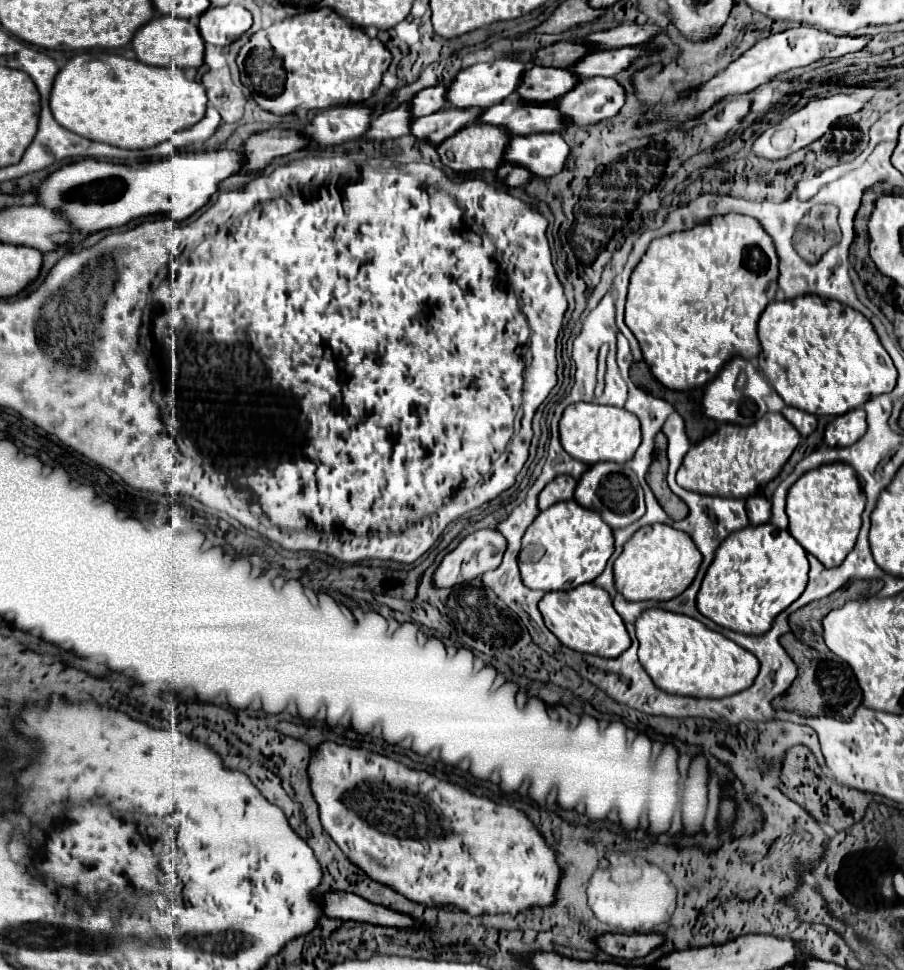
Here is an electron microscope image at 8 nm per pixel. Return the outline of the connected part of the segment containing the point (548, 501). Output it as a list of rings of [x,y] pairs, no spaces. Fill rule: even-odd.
[[[568,474],[556,476],[556,478],[554,478],[550,484],[546,484],[546,488],[540,492],[540,498],[538,498],[540,510],[546,510],[546,508],[550,508],[552,504],[562,502],[562,500],[572,500],[574,488],[576,488],[576,480],[574,480],[572,476],[568,476]]]

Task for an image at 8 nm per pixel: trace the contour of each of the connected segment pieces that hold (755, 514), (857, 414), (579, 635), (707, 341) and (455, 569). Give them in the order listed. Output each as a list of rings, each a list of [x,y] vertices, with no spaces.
[[[750,496],[746,498],[746,512],[750,524],[764,524],[770,518],[770,502],[764,496]]]
[[[862,408],[834,418],[824,430],[824,442],[832,448],[854,444],[866,432],[866,412]]]
[[[582,584],[566,592],[548,592],[538,604],[546,628],[568,648],[602,658],[616,658],[630,646],[622,618],[612,608],[608,592],[596,584]]]
[[[742,214],[714,216],[692,230],[656,238],[632,272],[624,316],[626,326],[638,338],[644,360],[656,380],[670,390],[684,392],[706,386],[714,376],[718,376],[722,364],[734,356],[746,360],[756,358],[760,354],[756,334],[758,318],[774,300],[778,288],[778,262],[770,234],[756,218]]]
[[[484,528],[468,534],[452,552],[448,552],[434,574],[434,584],[438,588],[452,588],[474,580],[476,576],[494,570],[502,562],[502,554],[506,552],[506,538],[496,528]]]

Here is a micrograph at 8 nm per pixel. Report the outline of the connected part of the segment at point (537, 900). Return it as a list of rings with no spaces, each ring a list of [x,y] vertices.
[[[334,742],[320,744],[316,758],[310,760],[308,776],[320,806],[324,830],[372,880],[388,884],[402,896],[430,906],[458,906],[476,916],[484,912],[520,912],[530,906],[554,902],[560,868],[546,848],[544,838],[536,834],[536,828],[520,810],[494,804],[484,796],[474,796],[426,772],[412,772],[374,752],[338,746]]]

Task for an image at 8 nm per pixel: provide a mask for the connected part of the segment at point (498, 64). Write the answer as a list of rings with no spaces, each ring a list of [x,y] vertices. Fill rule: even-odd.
[[[512,54],[502,56],[490,64],[474,64],[458,72],[446,90],[446,102],[454,108],[488,108],[502,102],[508,94],[516,90],[524,74],[524,62],[514,60]]]

